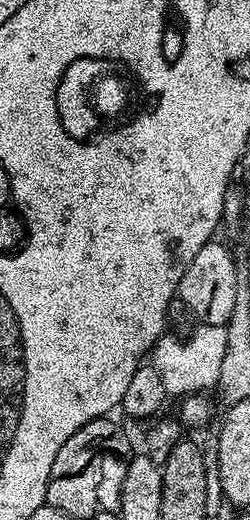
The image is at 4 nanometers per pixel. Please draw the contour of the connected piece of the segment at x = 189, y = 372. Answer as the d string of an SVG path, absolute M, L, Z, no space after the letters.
M197 323L192 336L184 339L166 332L156 340L150 353L150 363L161 375L162 386L167 397L183 398L199 395L213 389L219 380L223 357L226 353L227 328L223 324L210 326Z

